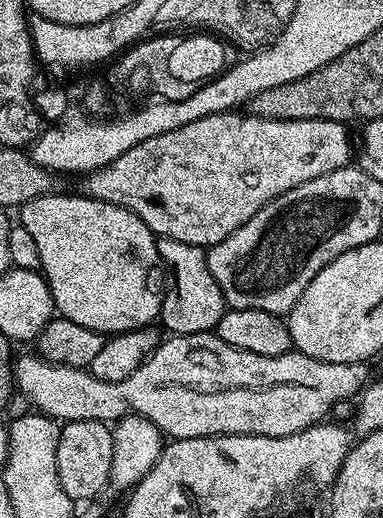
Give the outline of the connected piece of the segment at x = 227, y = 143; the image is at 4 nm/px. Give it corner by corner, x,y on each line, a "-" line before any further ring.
225,112
222,114
211,114
205,118
194,120
182,128
174,128
170,132
162,132
158,136
150,136
150,140
142,140
134,144
122,156
118,156
108,166
99,166
97,170
91,171
84,182
87,197
97,198
103,202
118,205
122,209
128,209
130,213
136,214
152,230
153,234
161,238
170,240
182,240
182,244
199,246
201,248
211,248
216,246
226,236
230,236
246,220
253,218
267,202
272,202
278,196
306,184
323,174
329,174
335,170
349,165
354,158
354,142
348,139
349,127
343,122
331,122
321,118
311,118
310,120
270,120
269,118
259,118
247,112

